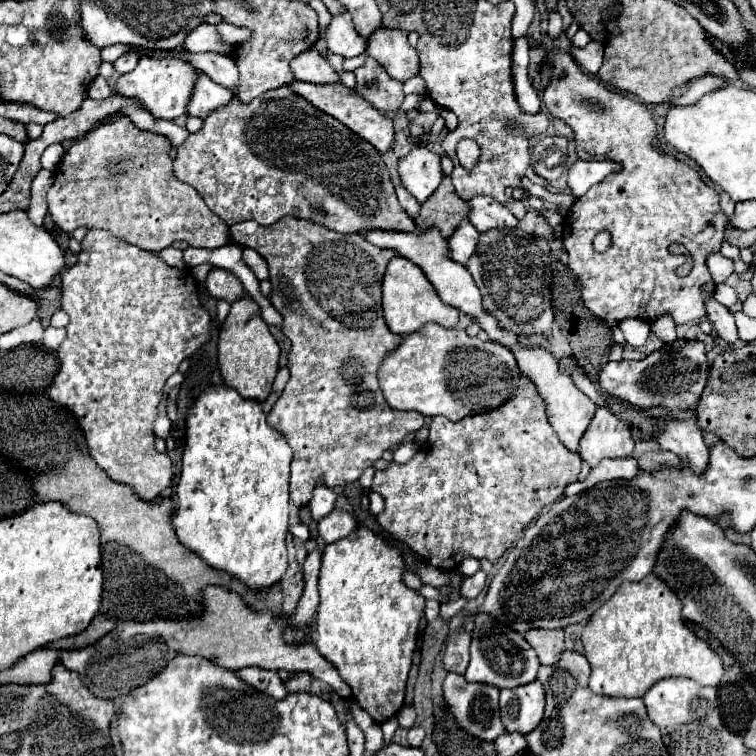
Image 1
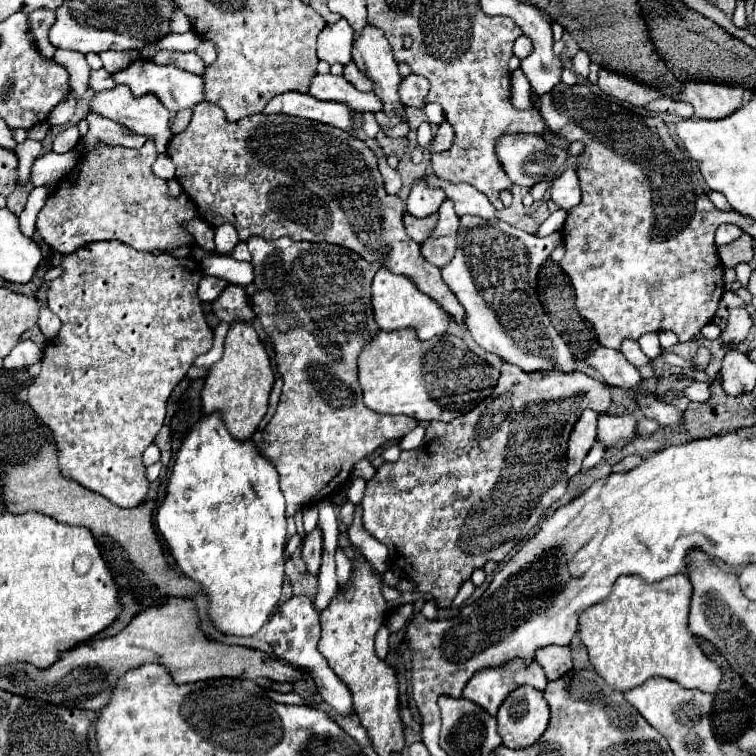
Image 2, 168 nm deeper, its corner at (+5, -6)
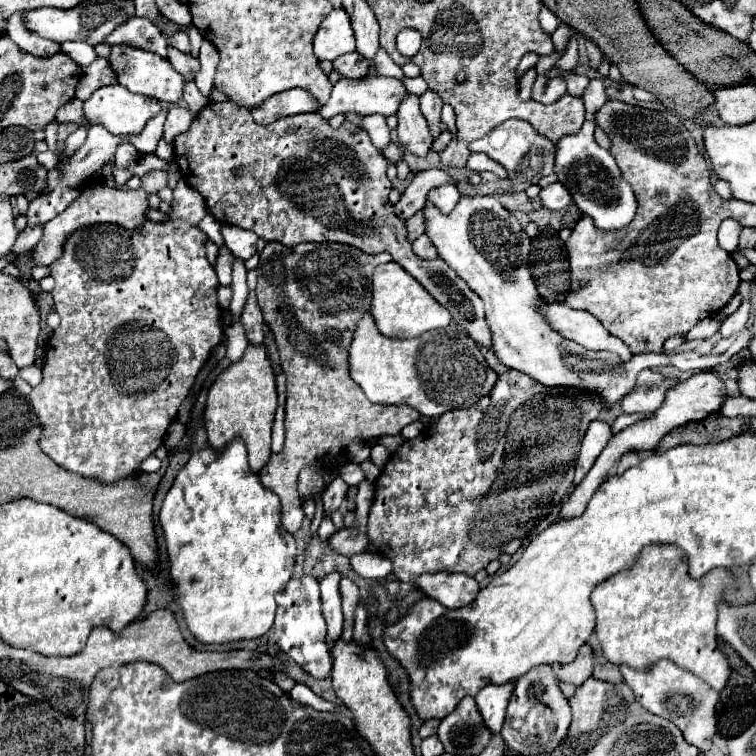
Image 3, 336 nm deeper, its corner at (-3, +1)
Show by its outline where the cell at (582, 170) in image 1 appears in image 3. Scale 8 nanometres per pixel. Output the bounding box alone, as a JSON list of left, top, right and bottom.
[539,183,571,211]

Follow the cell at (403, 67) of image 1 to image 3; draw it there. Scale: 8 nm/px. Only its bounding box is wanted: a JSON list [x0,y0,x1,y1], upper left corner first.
[421,91,443,137]

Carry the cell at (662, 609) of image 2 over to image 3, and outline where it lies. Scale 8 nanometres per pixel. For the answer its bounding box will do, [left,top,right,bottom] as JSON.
[591,545,737,691]

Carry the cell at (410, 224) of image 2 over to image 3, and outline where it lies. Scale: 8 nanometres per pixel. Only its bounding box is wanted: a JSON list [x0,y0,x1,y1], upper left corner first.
[405,211,425,243]

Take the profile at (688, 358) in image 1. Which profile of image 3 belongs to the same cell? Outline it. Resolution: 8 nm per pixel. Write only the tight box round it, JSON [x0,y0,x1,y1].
[367,369,601,583]

